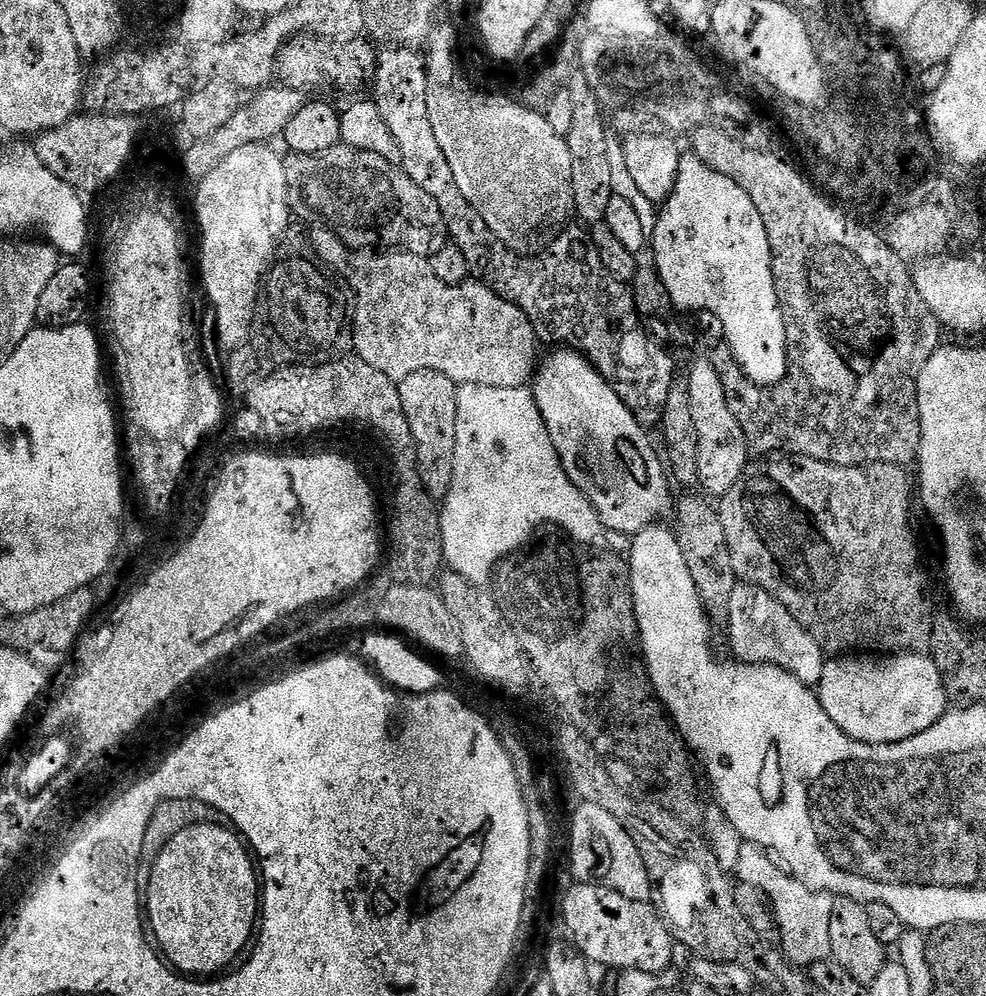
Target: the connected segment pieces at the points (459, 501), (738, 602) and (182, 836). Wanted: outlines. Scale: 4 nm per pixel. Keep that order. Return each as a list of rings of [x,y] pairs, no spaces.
[[[459,385],[456,390],[456,423],[456,446],[450,453],[452,481],[448,480],[446,484],[451,495],[445,509],[442,541],[444,557],[451,557],[459,572],[484,579],[497,556],[503,556],[523,540],[532,524],[545,520],[563,524],[570,532],[584,538],[584,503],[588,500],[566,474],[546,430],[546,422],[527,387]]]
[[[737,583],[730,594],[726,621],[728,620],[728,640],[737,657],[747,658],[757,664],[773,664],[809,686],[819,685],[826,654],[810,638],[810,634],[766,590],[753,584]]]
[[[210,824],[178,832],[150,868],[144,906],[151,935],[173,969],[188,976],[212,976],[227,969],[247,942],[249,945],[260,914],[260,880],[243,839],[229,827]]]

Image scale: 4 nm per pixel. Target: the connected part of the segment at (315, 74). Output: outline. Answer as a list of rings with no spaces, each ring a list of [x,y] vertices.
[[[312,38],[308,41],[309,44],[289,42],[280,54],[278,80],[283,87],[305,90],[315,84],[329,84],[340,92],[360,92],[373,83],[378,52],[367,39]]]

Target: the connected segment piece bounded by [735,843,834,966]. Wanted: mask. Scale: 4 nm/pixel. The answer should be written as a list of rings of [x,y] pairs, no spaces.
[[[745,843],[740,850],[740,859],[735,865],[736,872],[744,884],[752,888],[761,888],[772,903],[772,912],[776,915],[776,924],[780,927],[780,948],[789,965],[811,966],[829,959],[830,914],[834,897],[829,892],[814,892],[793,878],[779,863],[773,862],[755,844]]]

